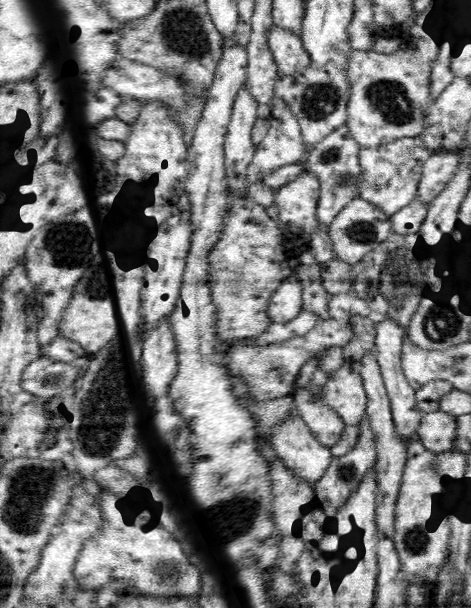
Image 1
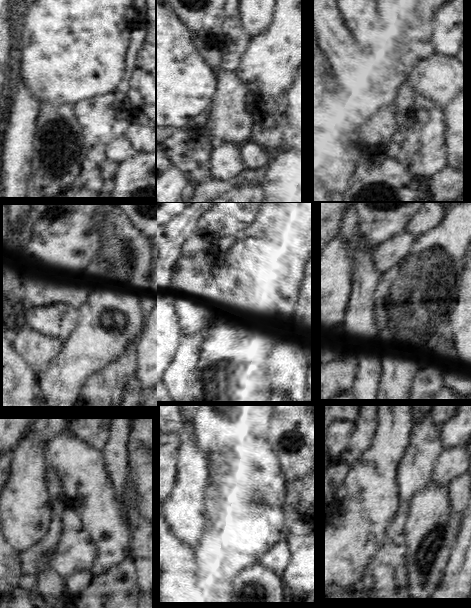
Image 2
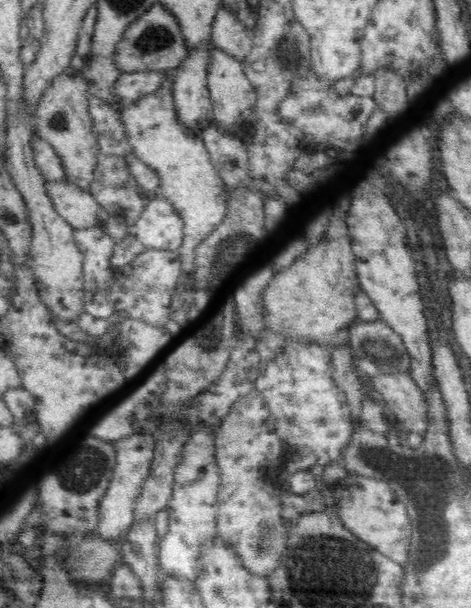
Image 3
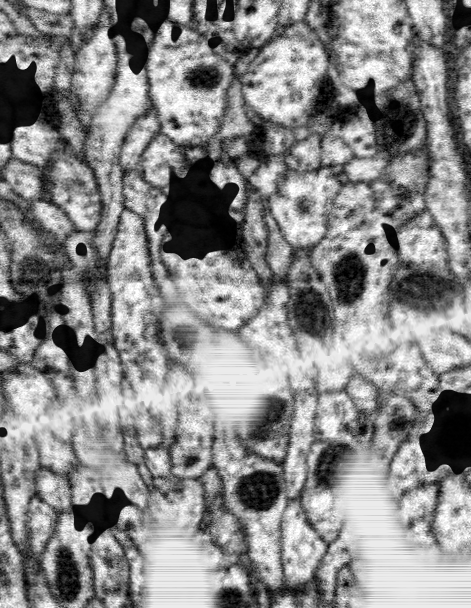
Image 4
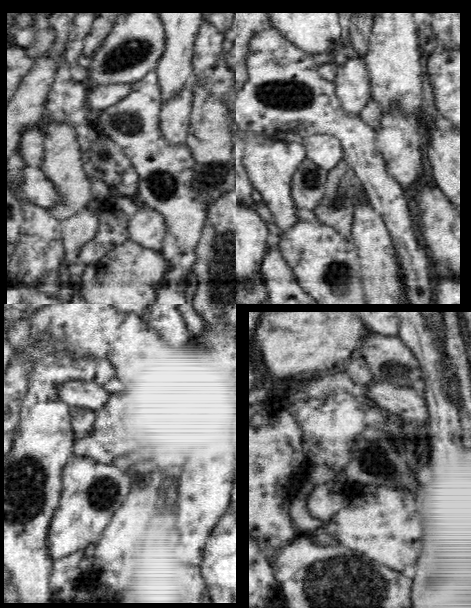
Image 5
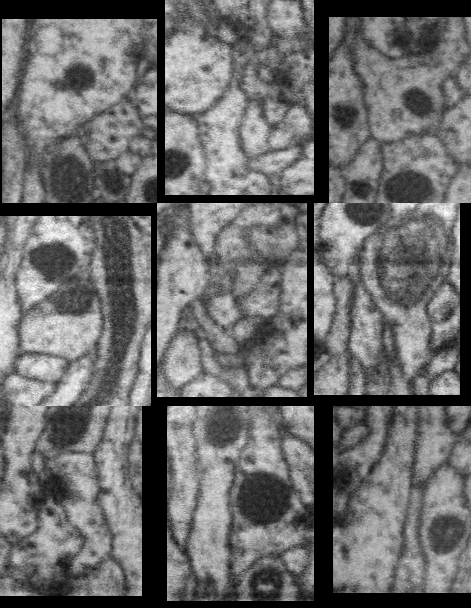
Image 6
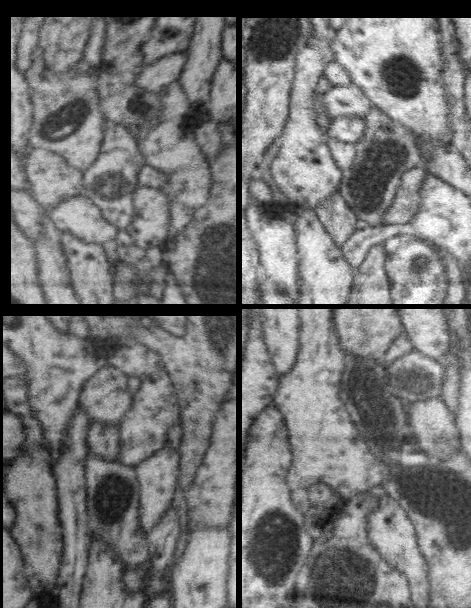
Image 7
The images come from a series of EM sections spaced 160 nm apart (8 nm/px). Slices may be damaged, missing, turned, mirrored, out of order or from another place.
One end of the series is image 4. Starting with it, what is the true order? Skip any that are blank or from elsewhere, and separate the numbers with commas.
4, 2, 6, 1, 7, 3, 5

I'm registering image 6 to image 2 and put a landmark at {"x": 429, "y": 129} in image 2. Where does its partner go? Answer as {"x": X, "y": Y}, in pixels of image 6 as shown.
{"x": 459, "y": 126}

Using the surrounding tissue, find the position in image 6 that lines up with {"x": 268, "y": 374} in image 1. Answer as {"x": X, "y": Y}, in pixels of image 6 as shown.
{"x": 267, "y": 364}

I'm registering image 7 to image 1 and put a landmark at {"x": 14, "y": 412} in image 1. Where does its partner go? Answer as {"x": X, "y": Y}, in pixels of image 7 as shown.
{"x": 464, "y": 417}

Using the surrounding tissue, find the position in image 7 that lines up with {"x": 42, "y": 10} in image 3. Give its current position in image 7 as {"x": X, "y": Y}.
{"x": 42, "y": 28}

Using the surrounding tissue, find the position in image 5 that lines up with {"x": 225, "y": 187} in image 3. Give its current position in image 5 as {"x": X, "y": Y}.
{"x": 211, "y": 174}

